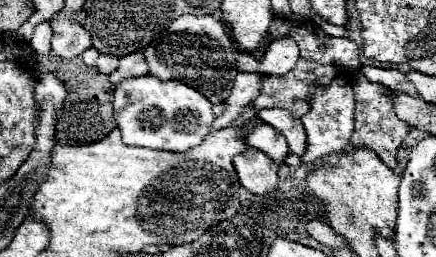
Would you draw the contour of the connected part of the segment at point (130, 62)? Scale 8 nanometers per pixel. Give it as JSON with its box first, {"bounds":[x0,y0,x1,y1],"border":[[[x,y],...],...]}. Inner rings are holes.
{"bounds":[110,52,148,86],"border":[[[132,52],[132,54],[120,58],[120,66],[110,74],[110,82],[112,82],[112,86],[118,86],[122,80],[146,76],[146,74],[148,74],[148,66],[144,64],[142,52]]]}

